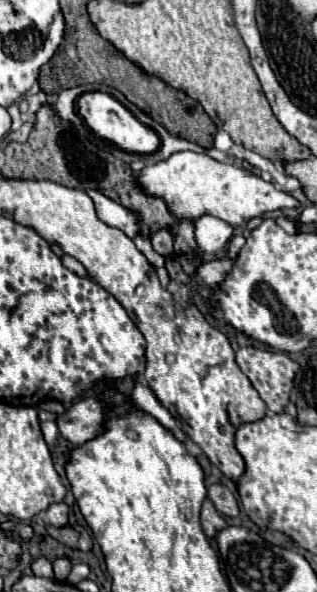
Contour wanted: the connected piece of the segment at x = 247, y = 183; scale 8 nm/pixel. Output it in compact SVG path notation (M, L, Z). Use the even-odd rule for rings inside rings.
M179 152L171 158L143 168L139 174L139 184L147 194L161 196L167 202L169 212L181 218L179 230L174 235L174 251L179 256L195 249L195 236L193 226L189 220L211 214L221 220L225 220L231 226L241 226L247 220L255 216L263 216L275 210L283 208L299 208L299 200L291 194L279 190L273 182L265 182L261 176L253 174L249 168L235 166L235 164L223 164L219 160L213 160L207 154L195 154L195 152Z

